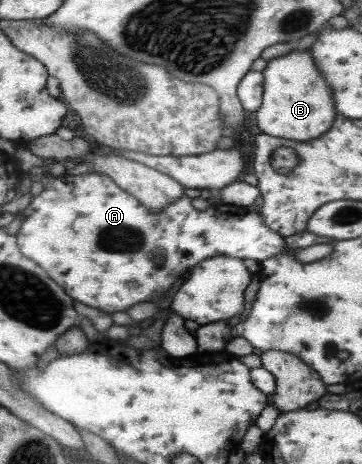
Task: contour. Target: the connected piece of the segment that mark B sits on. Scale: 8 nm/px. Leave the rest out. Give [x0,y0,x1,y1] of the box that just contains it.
[257,49,335,142]

